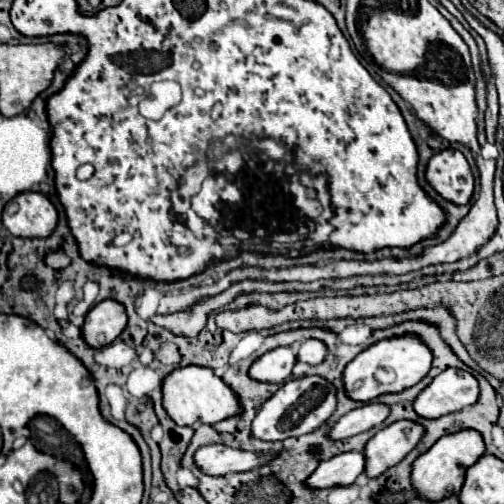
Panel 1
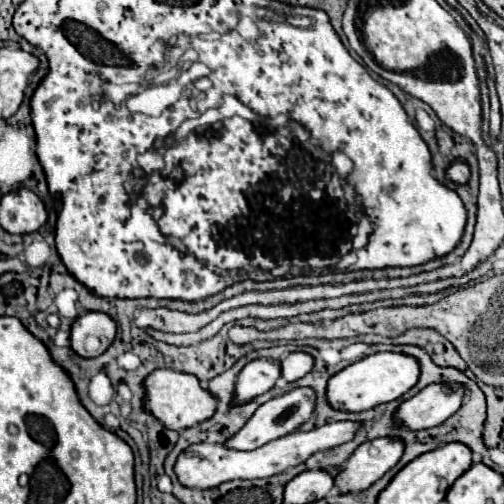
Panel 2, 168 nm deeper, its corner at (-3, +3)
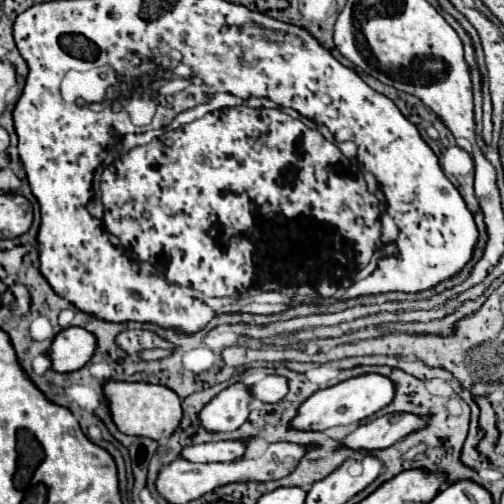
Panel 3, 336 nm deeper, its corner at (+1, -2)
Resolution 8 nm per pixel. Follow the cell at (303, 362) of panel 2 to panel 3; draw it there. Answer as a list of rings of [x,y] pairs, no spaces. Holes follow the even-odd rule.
[[[267,375],[263,381],[255,383],[249,393],[263,403],[277,403],[287,395],[287,381],[279,375]]]

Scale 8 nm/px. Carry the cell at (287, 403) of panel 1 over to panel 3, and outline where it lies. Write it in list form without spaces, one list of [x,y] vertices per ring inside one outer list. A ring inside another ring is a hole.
[[[219,441],[219,443],[201,443],[183,447],[179,457],[191,463],[231,463],[243,457],[247,445],[241,441]]]

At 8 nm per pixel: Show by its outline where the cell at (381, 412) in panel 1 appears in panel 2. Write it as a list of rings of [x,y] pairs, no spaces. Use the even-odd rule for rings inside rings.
[[[339,420],[339,422],[329,422],[321,428],[313,428],[311,432],[293,432],[293,434],[281,436],[261,448],[247,450],[247,452],[239,452],[239,450],[227,448],[223,444],[193,444],[185,452],[181,452],[181,456],[177,458],[175,474],[183,486],[203,488],[203,490],[215,488],[227,480],[237,480],[237,478],[241,478],[241,480],[267,478],[267,476],[279,474],[291,466],[305,462],[311,454],[315,454],[319,450],[329,450],[333,446],[353,440],[357,430],[359,430],[359,424],[355,424],[353,420]]]

